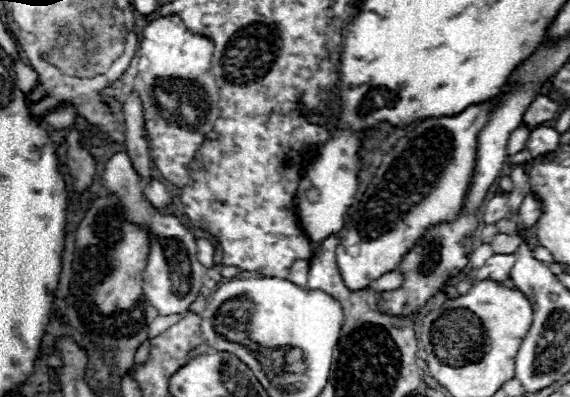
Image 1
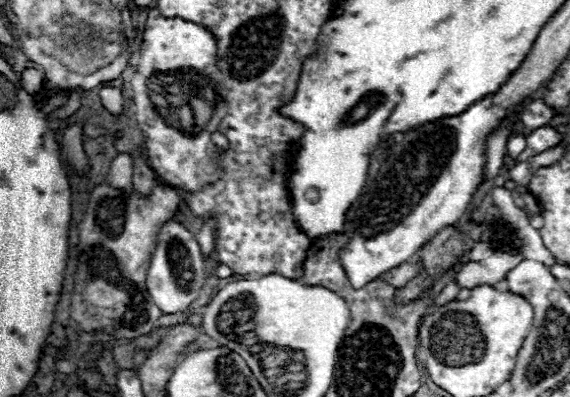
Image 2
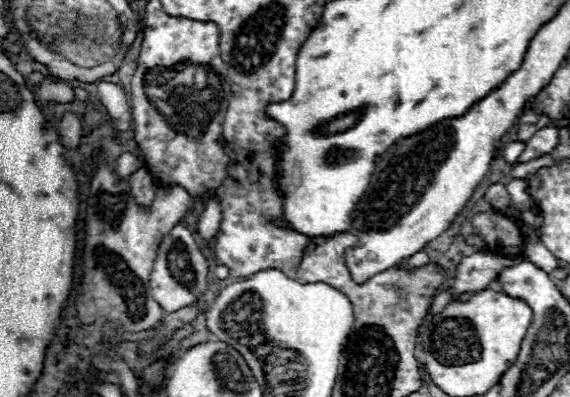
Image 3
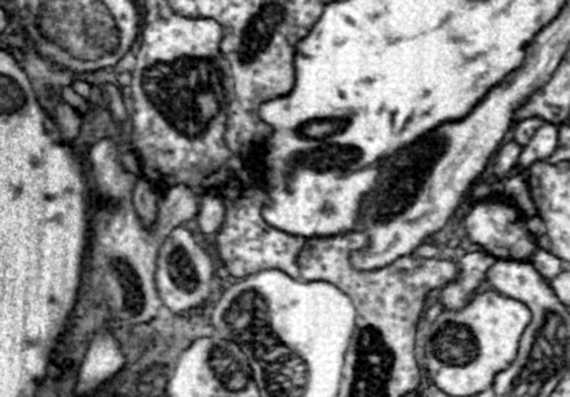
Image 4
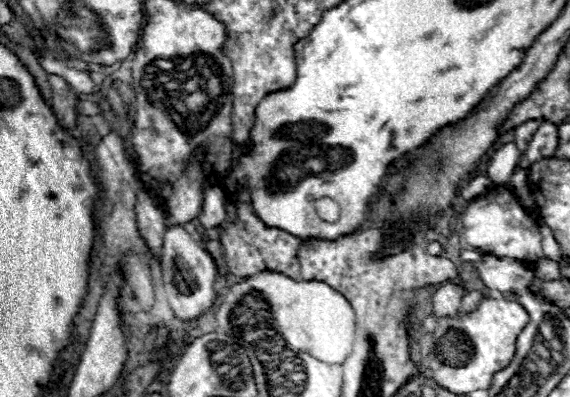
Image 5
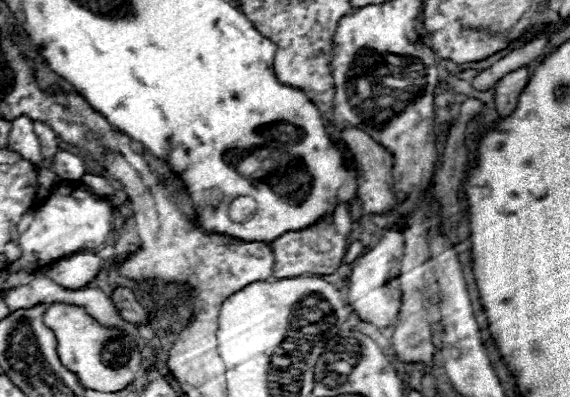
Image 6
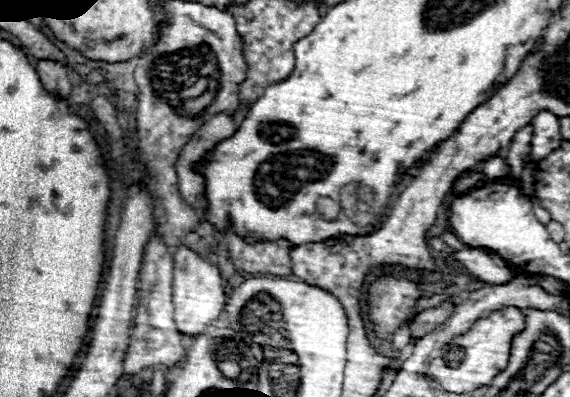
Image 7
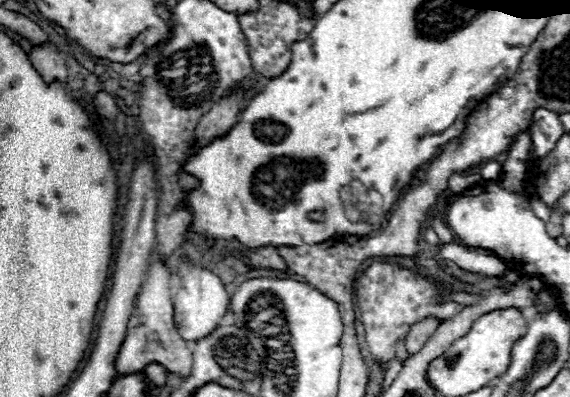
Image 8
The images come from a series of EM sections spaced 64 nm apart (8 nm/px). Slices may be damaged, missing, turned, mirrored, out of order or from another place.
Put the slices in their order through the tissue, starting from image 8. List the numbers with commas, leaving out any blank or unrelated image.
8, 7, 6, 5, 4, 3, 2, 1

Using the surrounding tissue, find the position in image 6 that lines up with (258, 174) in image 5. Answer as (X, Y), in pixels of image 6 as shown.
(311, 174)

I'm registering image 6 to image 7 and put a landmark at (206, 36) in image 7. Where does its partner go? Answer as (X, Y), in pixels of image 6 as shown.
(363, 36)

